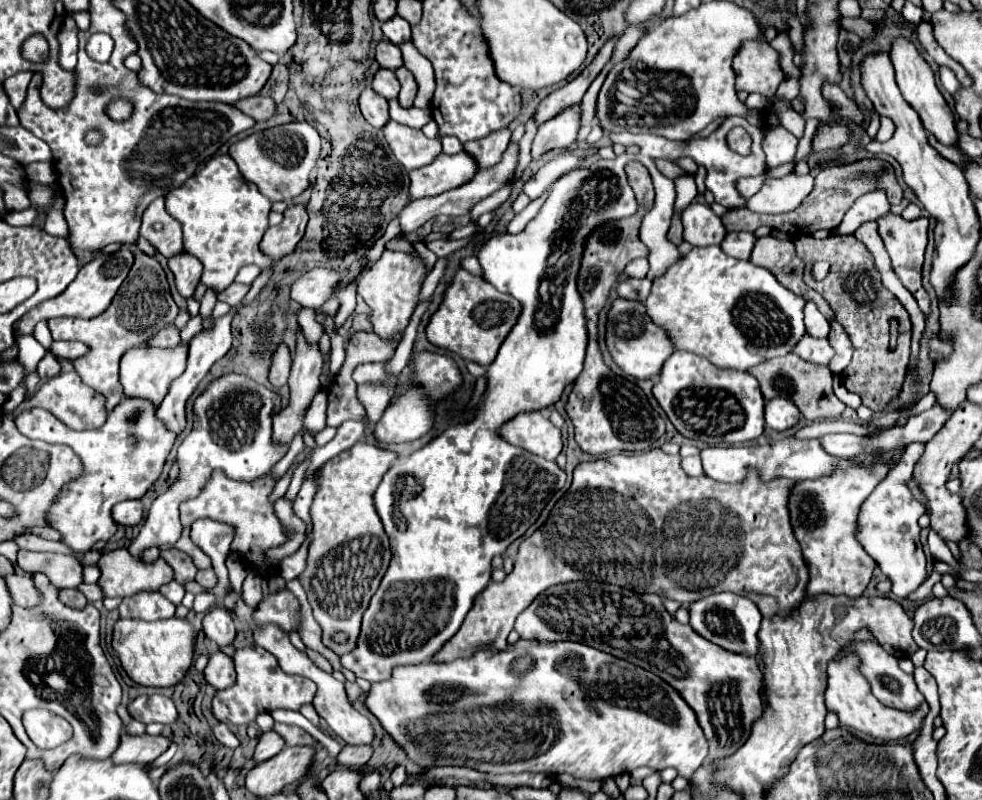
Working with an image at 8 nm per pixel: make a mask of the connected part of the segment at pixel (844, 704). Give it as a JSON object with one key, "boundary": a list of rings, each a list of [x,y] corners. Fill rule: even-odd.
{"boundary":[[[844,653],[840,659],[832,659],[828,663],[828,687],[826,687],[826,707],[834,713],[838,713],[840,717],[840,725],[846,727],[854,727],[862,733],[868,733],[876,739],[884,739],[884,741],[896,741],[902,739],[906,735],[910,735],[912,731],[918,731],[922,725],[924,715],[929,712],[929,705],[923,702],[914,713],[906,713],[906,711],[898,711],[892,707],[882,705],[870,691],[870,683],[866,681],[866,677],[860,673],[860,657],[856,653]]]}

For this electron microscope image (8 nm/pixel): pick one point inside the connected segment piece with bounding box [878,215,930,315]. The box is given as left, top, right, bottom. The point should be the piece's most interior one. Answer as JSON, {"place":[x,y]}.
{"place":[906,241]}

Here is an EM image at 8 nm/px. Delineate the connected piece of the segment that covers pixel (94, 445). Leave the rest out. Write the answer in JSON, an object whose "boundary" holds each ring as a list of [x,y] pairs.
{"boundary":[[[124,399],[108,413],[106,423],[92,431],[72,431],[44,409],[28,409],[16,417],[20,433],[50,444],[66,443],[84,463],[84,477],[62,489],[50,513],[52,527],[62,533],[64,543],[74,551],[86,553],[96,541],[108,541],[118,529],[112,519],[112,507],[126,499],[140,499],[158,481],[176,437],[154,413],[156,407],[148,401]]]}

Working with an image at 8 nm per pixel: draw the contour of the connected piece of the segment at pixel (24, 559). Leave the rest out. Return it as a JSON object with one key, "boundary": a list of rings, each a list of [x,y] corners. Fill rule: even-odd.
{"boundary":[[[20,549],[18,565],[26,573],[44,573],[54,587],[78,587],[82,583],[82,565],[74,555],[60,553],[34,553]]]}

